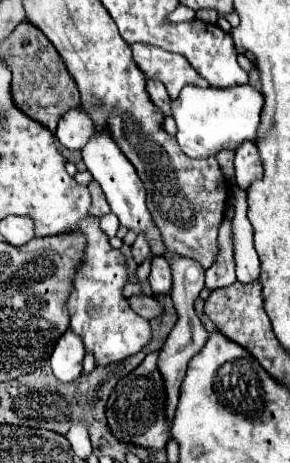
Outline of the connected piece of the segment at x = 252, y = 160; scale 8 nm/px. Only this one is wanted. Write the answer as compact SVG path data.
M245 141L237 151L235 151L235 185L241 187L243 191L247 191L247 187L259 179L259 175L263 173L261 163L259 163L259 155L257 155L257 147L251 141Z

